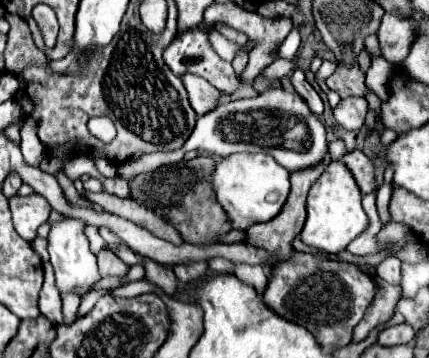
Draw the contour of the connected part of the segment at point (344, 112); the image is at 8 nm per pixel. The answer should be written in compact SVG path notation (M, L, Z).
M348 96L334 108L334 118L346 130L360 130L368 114L368 102L362 96Z

